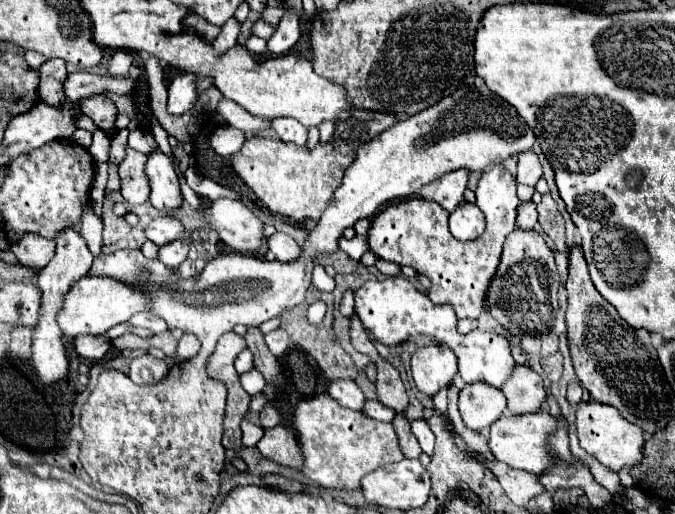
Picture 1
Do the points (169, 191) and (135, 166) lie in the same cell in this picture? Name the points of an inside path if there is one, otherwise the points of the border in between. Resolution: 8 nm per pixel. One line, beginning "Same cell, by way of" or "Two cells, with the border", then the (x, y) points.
Two cells, with the border (147, 157), (145, 171), (150, 181), (149, 201)

